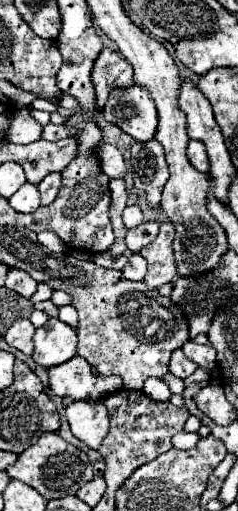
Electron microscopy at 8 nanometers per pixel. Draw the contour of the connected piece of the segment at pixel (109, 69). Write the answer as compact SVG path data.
M103 48L97 56L93 70L91 70L91 82L95 84L95 100L97 100L97 112L103 112L105 104L105 92L115 88L129 88L133 86L133 68L119 56L119 52L111 48Z

